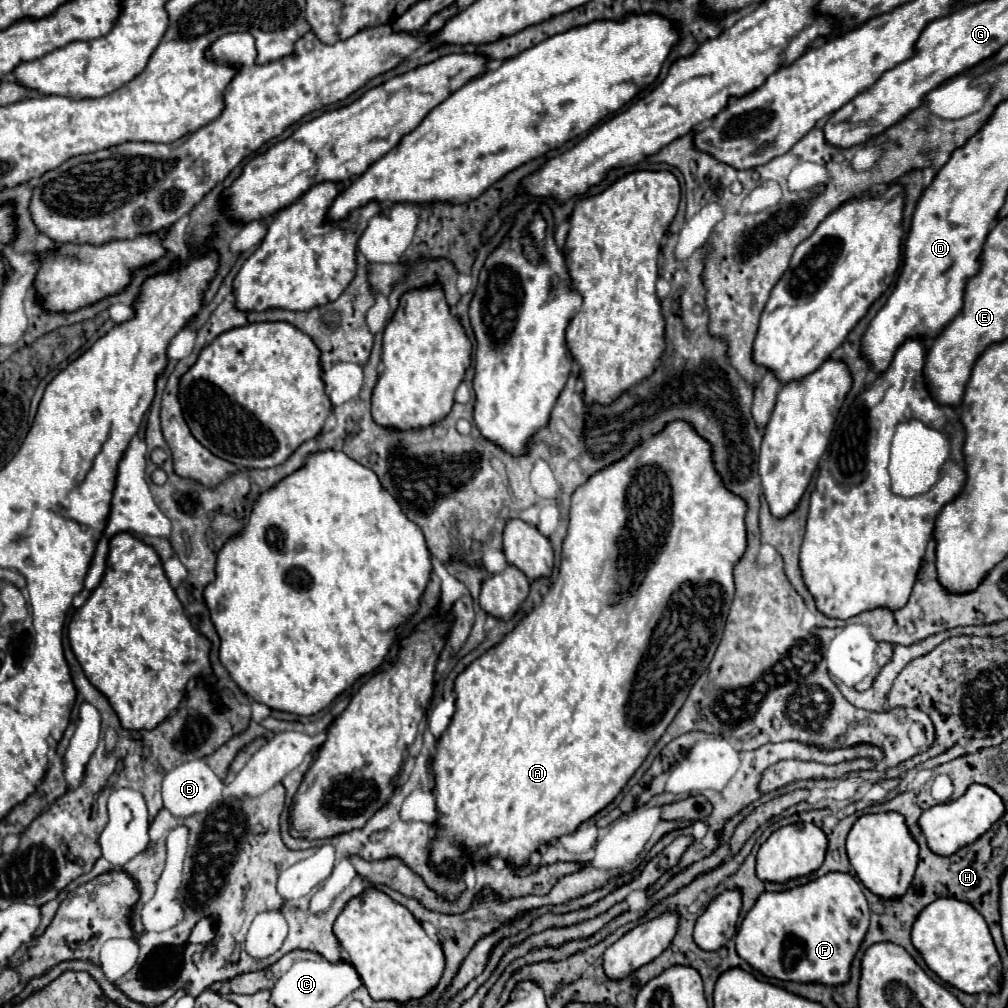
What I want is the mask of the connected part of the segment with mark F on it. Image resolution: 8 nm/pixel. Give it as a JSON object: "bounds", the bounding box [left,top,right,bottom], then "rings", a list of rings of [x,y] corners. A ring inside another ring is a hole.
{"bounds":[736,872,870,984],"rings":[[[828,872],[804,886],[796,886],[784,892],[764,892],[756,900],[752,912],[744,918],[740,934],[736,934],[738,954],[758,972],[778,980],[792,982],[820,982],[820,984],[844,984],[848,980],[850,964],[860,948],[860,942],[868,930],[870,908],[862,894],[862,888],[848,872]]]}

